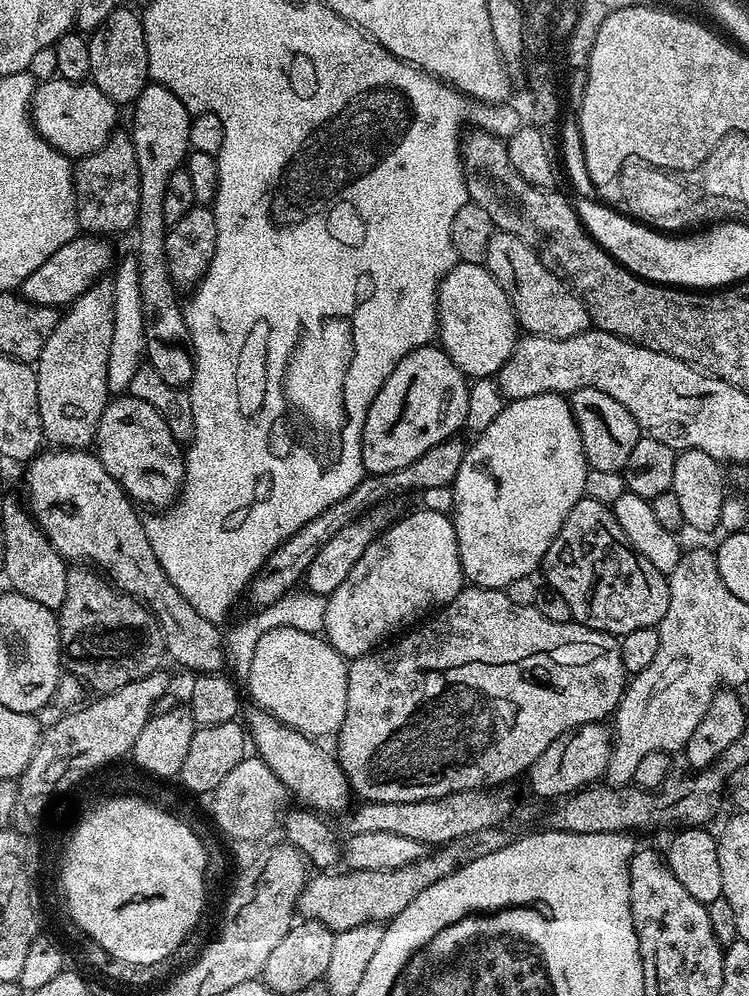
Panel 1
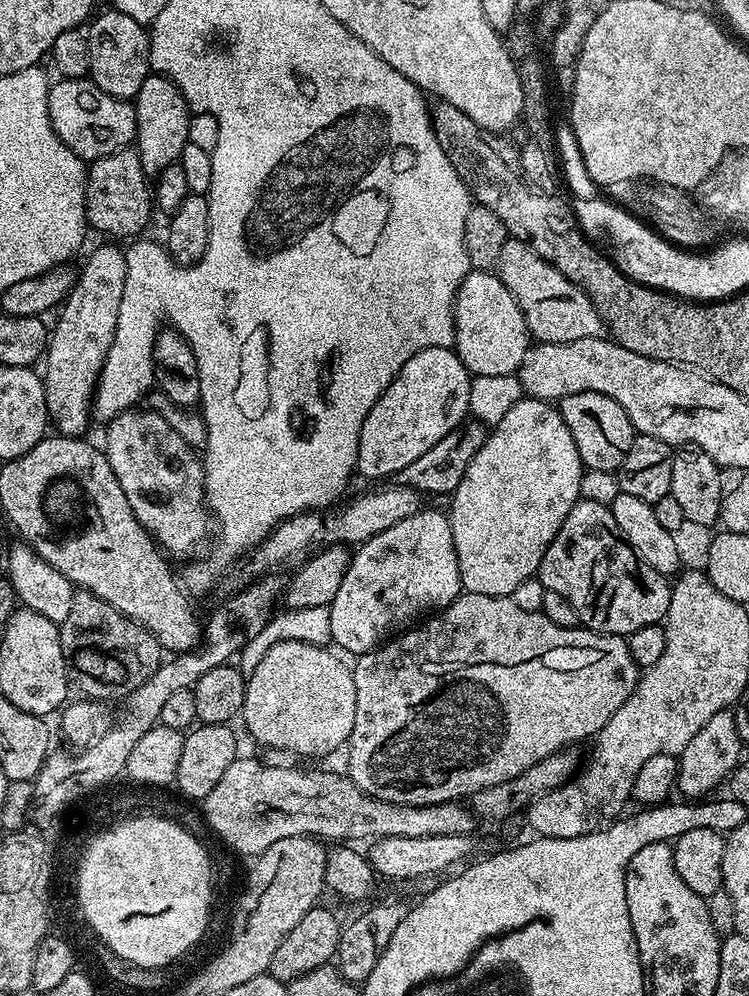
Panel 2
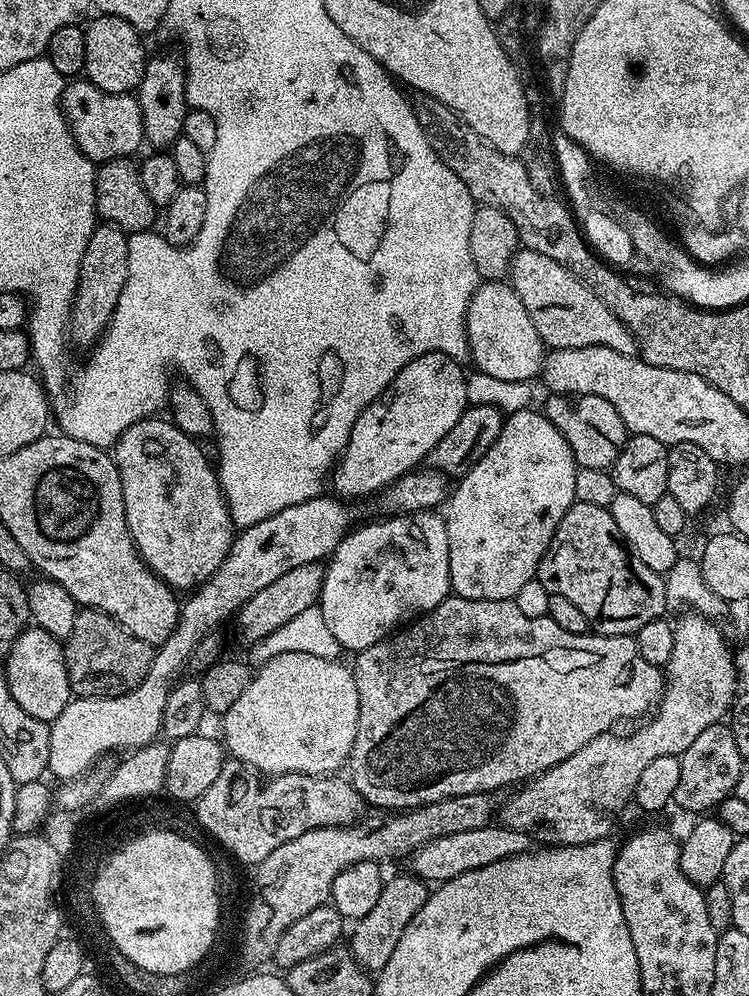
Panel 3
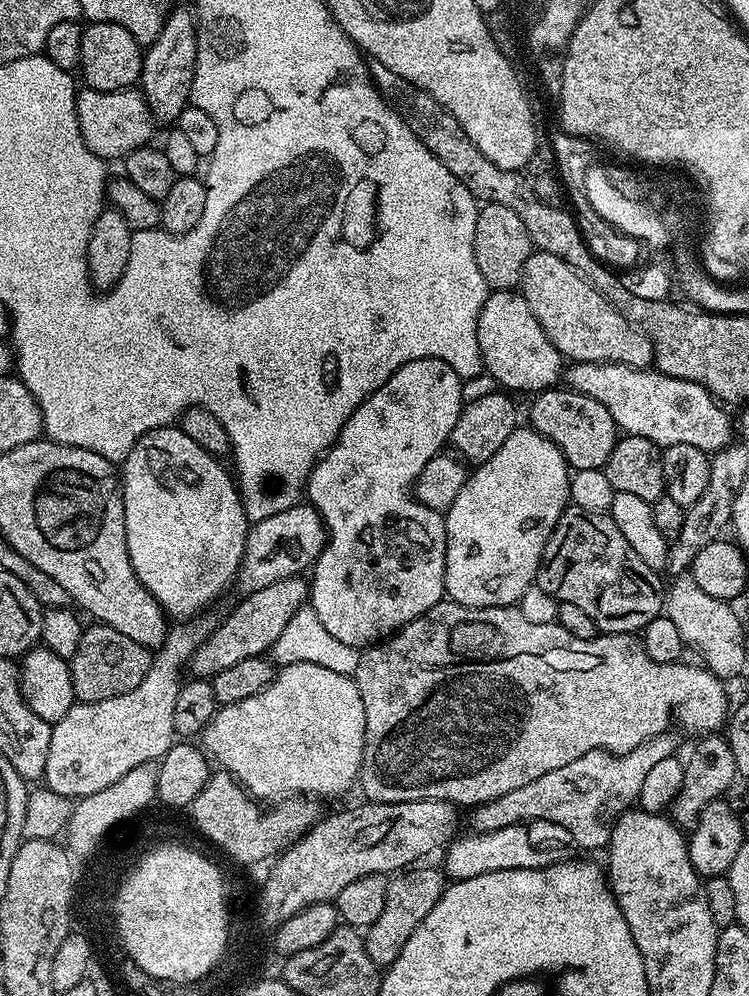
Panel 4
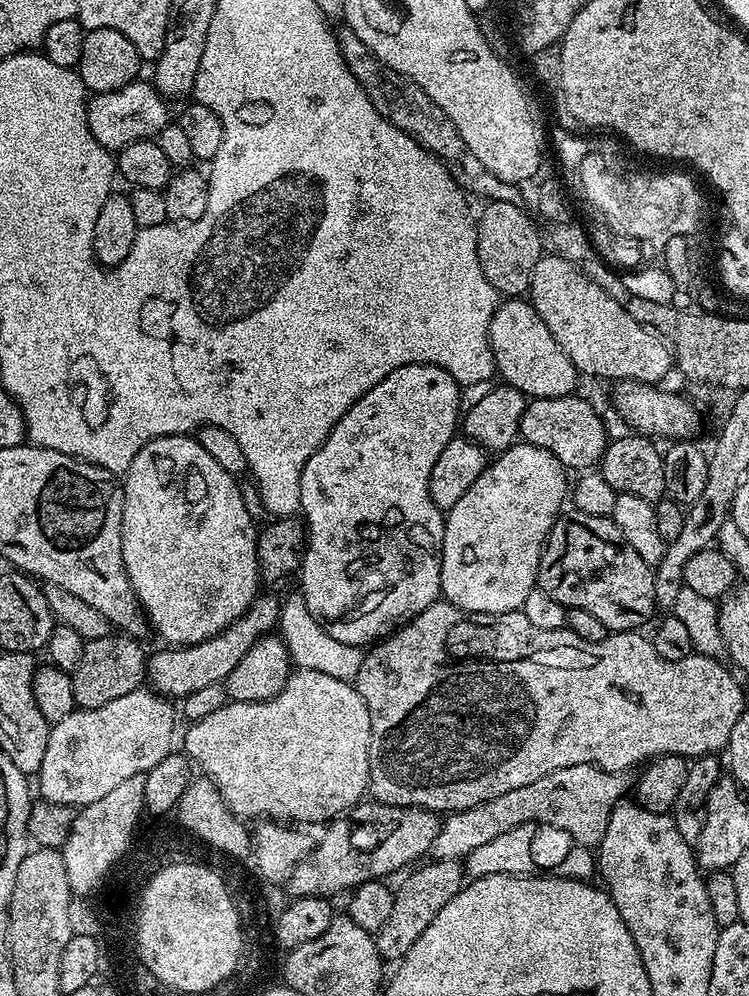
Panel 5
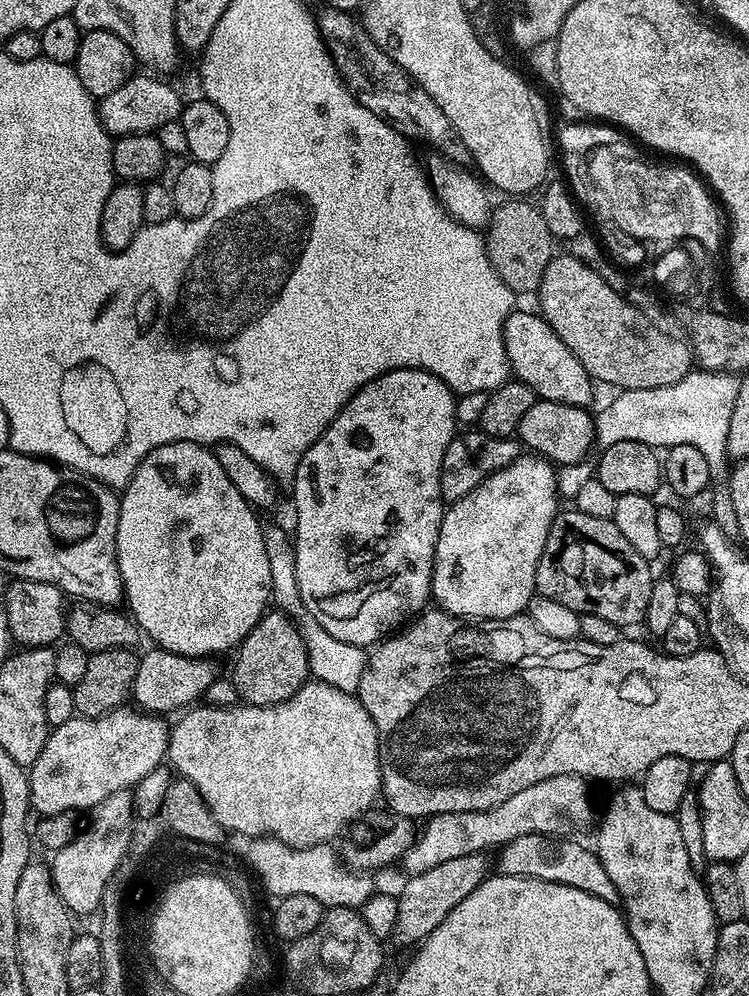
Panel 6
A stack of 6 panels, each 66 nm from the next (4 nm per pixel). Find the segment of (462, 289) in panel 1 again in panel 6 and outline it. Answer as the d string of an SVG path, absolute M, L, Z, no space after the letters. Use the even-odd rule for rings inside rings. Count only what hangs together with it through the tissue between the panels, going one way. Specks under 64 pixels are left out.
M514 310L504 323L504 345L511 375L515 379L521 380L526 386L530 386L530 390L534 390L541 400L562 402L579 408L591 405L592 387L594 387L592 377L588 375L582 362L578 362L578 358L574 358L574 350L570 350L570 346L566 346L566 342L562 342L562 338L558 338L558 334L554 334L554 330L544 321L544 317L535 311L532 312Z

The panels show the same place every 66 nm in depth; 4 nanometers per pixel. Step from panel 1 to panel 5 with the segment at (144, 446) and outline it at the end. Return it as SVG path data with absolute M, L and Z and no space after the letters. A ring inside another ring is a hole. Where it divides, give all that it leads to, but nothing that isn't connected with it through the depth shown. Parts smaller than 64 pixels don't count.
M191 435L182 436L156 436L153 440L147 440L134 454L130 466L123 473L122 487L124 489L124 509L122 510L122 562L126 566L126 574L130 578L130 586L138 598L140 605L144 607L144 615L148 617L148 622L153 633L157 632L162 639L168 640L169 645L185 646L197 644L206 638L216 636L226 626L230 626L253 602L256 601L258 593L261 591L262 577L260 574L260 563L256 553L256 542L258 539L258 527L252 521L252 512L248 509L248 504L244 501L244 496L240 493L237 477L231 476Z

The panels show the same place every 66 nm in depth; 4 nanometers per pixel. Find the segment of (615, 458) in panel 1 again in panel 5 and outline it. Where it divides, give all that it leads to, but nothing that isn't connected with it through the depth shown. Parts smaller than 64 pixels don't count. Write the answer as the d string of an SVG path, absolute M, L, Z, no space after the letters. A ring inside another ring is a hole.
M580 394L562 398L529 399L520 423L520 440L525 444L538 446L542 450L550 450L550 454L554 454L554 458L558 458L558 462L566 470L572 470L572 468L580 468L576 470L595 469L610 443L608 431L604 429L604 416L596 413L595 406L590 401L583 400Z

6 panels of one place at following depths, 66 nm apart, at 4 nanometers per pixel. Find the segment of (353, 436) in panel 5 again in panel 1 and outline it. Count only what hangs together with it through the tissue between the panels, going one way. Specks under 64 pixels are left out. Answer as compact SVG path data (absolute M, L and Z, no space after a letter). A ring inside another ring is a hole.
M435 343L406 354L406 358L402 358L402 362L394 366L394 374L386 378L374 402L370 402L370 410L362 426L362 462L365 473L393 472L405 468L410 466L410 462L422 458L426 450L438 446L444 440L453 439L459 433L456 431L465 427L469 387L469 381L464 373L458 370L458 366L454 366L454 362L444 353L444 349ZM451 519L400 520L391 528L392 525L377 536L366 554L354 562L354 570L350 570L346 582L342 582L342 586L338 586L338 590L327 597L323 635L333 650L345 658L364 656L381 647L389 638L411 629L433 610L445 608L465 587L458 538Z

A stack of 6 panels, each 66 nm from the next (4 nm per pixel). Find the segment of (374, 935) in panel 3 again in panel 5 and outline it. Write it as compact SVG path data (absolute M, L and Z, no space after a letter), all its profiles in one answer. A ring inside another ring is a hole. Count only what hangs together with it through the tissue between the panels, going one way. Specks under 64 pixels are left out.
M432 860L424 863L413 867L403 877L405 880L400 885L395 885L394 911L382 925L382 930L374 933L378 954L385 962L399 962L410 950L410 946L418 942L422 930L434 922L438 910L442 910L442 906L446 906L446 902L450 902L450 898L454 898L454 894L458 894L466 883L466 873L459 860Z

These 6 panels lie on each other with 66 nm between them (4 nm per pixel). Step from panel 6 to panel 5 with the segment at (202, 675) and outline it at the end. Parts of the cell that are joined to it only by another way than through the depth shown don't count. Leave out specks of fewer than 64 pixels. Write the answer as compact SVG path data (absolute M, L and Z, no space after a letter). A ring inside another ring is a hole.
M257 595L256 601L246 610L246 614L242 614L242 618L226 626L226 630L216 636L197 644L168 646L165 647L165 652L156 652L153 656L151 653L146 660L146 680L151 691L169 698L183 698L202 690L203 687L227 681L230 671L238 666L247 651L280 623L282 609L279 602L272 596L264 595Z

